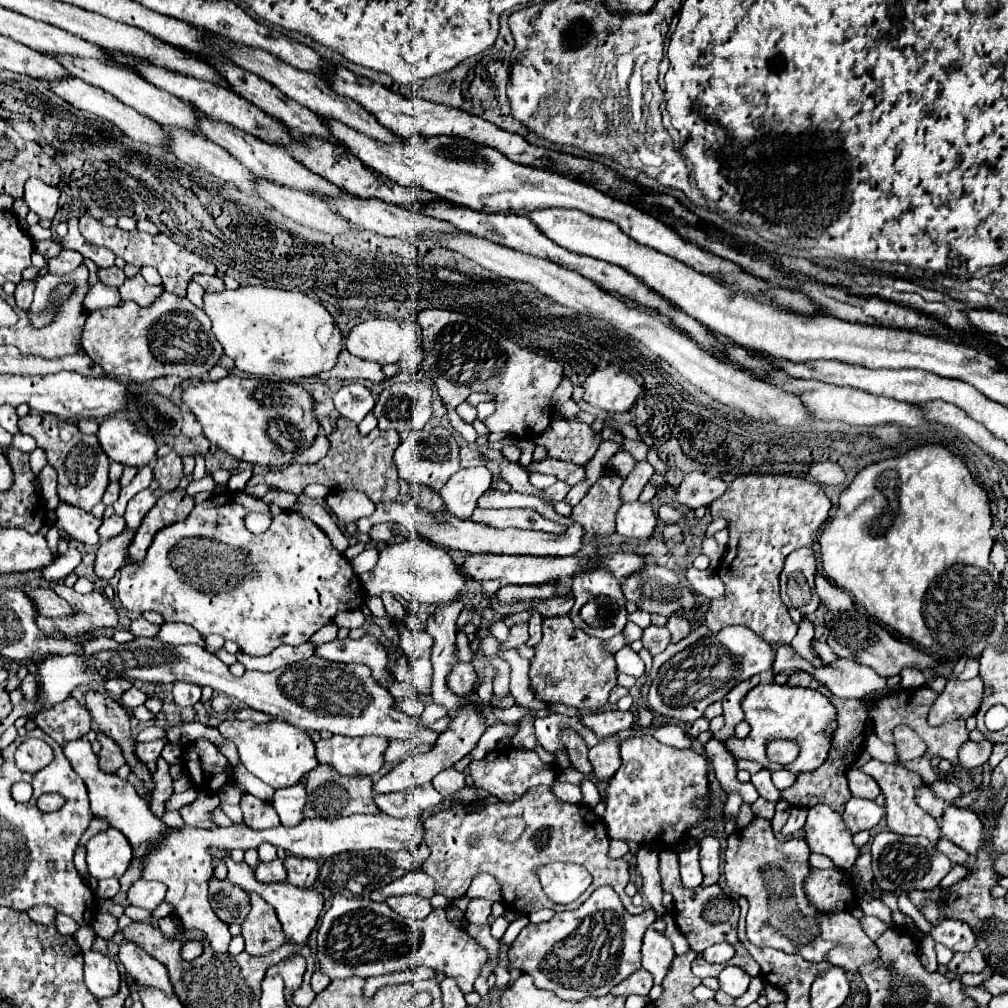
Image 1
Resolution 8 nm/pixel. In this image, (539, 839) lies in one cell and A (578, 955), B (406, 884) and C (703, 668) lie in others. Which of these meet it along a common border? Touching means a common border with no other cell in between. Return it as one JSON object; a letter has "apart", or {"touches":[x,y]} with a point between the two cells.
{"A":{"touches":[615,892]},"B":{"touches":[432,877]},"C":"apart"}

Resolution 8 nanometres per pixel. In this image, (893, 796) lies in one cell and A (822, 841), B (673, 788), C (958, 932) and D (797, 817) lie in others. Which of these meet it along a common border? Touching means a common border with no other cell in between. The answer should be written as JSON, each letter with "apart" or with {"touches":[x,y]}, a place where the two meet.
{"A":"apart","B":"apart","C":"apart","D":"apart"}

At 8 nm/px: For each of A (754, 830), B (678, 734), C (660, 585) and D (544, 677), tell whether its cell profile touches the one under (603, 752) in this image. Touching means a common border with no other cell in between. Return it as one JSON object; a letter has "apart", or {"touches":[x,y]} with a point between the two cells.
{"A":"apart","B":"apart","C":"apart","D":"apart"}

